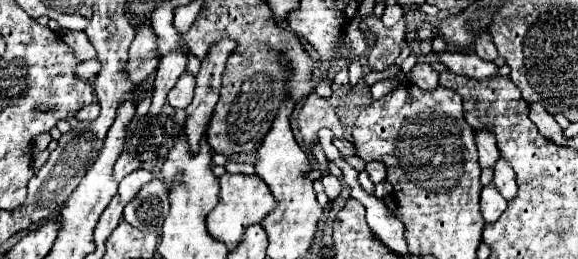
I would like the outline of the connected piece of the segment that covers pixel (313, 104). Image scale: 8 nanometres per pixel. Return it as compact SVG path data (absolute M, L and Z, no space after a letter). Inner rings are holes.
M311 93L305 99L305 103L299 111L299 117L297 117L297 125L299 125L299 131L303 135L303 143L307 145L309 153L319 139L319 129L323 129L323 127L333 129L335 137L345 139L345 125L335 115L329 99L319 97L317 93Z

